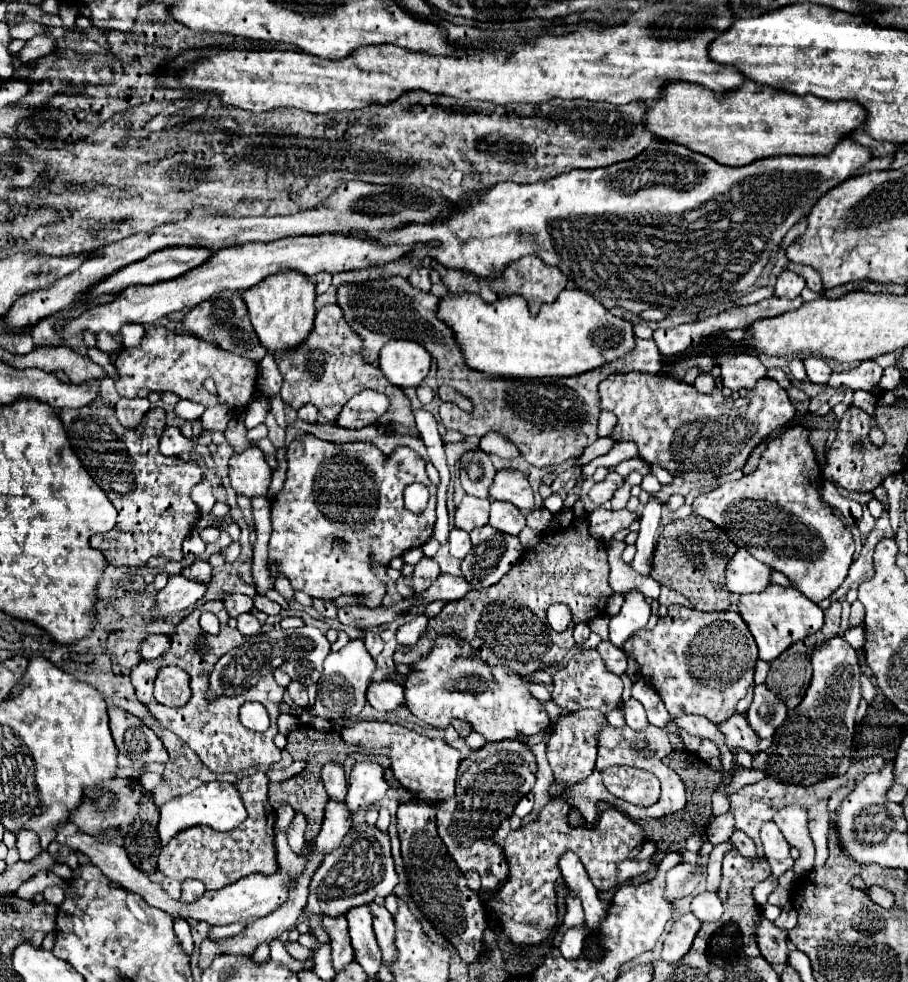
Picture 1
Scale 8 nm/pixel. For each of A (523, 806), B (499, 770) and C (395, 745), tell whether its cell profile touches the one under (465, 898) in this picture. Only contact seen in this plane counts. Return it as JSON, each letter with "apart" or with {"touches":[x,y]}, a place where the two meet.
{"A":"apart","B":{"touches":[443,843]},"C":{"touches":[424,801]}}

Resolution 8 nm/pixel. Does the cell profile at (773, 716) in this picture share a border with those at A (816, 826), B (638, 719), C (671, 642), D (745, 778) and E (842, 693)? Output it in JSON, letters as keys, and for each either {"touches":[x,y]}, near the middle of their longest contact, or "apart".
{"A":"apart","B":"apart","C":{"touches":[751,700]},"D":"apart","E":{"touches":[781,723]}}

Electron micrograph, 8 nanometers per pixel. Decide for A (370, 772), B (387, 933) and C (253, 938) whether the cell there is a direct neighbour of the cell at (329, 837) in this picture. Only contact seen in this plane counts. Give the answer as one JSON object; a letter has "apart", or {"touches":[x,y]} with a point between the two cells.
{"A":{"touches":[347,808]},"B":"apart","C":{"touches":[319,852]}}

